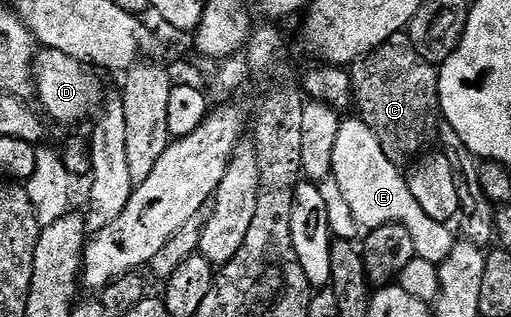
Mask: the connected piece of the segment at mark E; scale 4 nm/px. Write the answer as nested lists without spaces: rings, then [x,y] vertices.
[[[359,118],[345,119],[338,130],[338,139],[334,142],[332,155],[331,179],[338,182],[342,195],[346,198],[346,206],[354,210],[354,218],[361,229],[371,230],[387,224],[401,224],[410,230],[410,238],[416,243],[416,256],[426,258],[426,262],[439,265],[450,258],[450,250],[454,250],[458,236],[449,225],[442,220],[435,220],[418,206],[414,194],[410,194],[410,186],[405,173],[386,154],[382,154],[382,146],[378,146],[378,138],[374,138],[374,130],[366,126]]]

